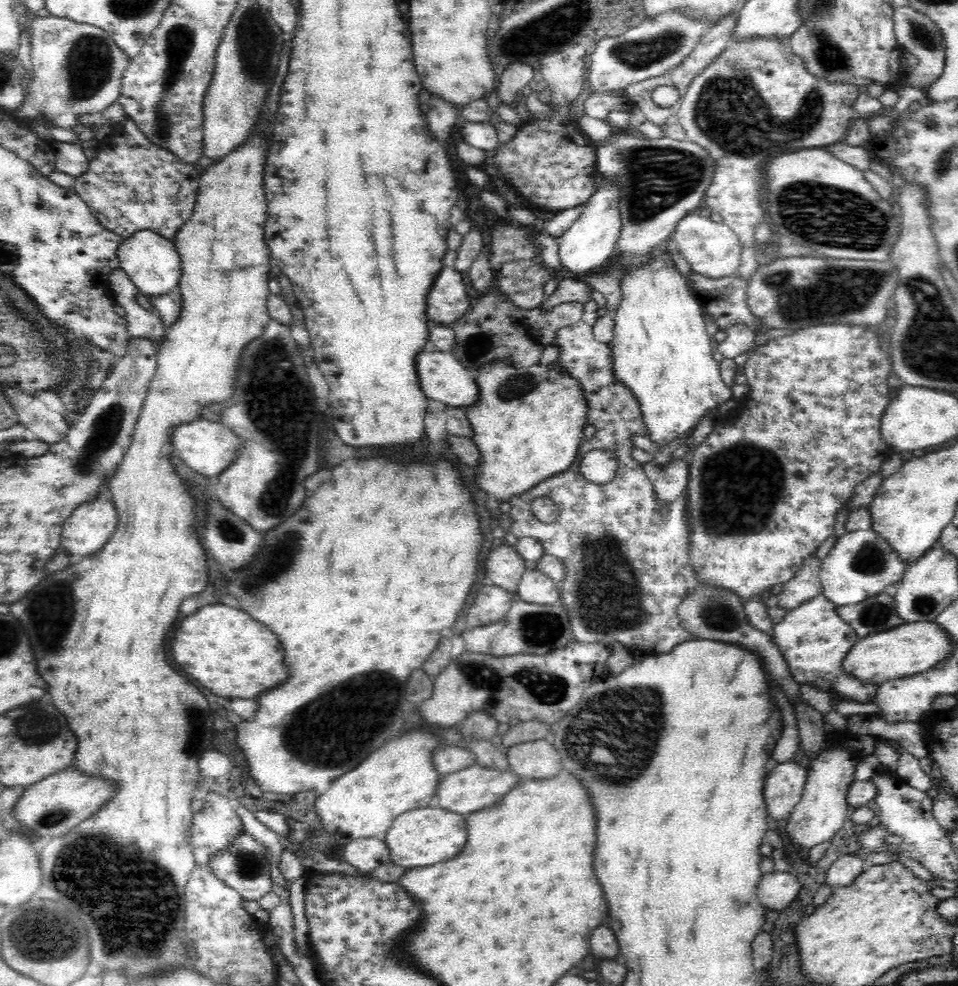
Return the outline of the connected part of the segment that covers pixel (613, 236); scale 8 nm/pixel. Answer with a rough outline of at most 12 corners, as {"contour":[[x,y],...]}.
{"contour":[[618,185],[602,186],[558,239],[562,272],[605,267],[622,230]]}

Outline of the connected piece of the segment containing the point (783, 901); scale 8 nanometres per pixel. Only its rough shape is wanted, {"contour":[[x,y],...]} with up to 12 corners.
{"contour":[[792,872],[766,873],[757,903],[780,911],[798,896]]}

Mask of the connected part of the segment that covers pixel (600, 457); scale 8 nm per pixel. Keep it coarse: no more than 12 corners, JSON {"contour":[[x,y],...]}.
{"contour":[[591,450],[581,460],[582,476],[596,484],[613,480],[616,455]]}

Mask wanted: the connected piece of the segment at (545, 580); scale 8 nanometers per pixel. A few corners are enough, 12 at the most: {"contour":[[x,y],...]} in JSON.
{"contour":[[538,569],[524,571],[517,593],[534,604],[560,601],[558,583]]}

